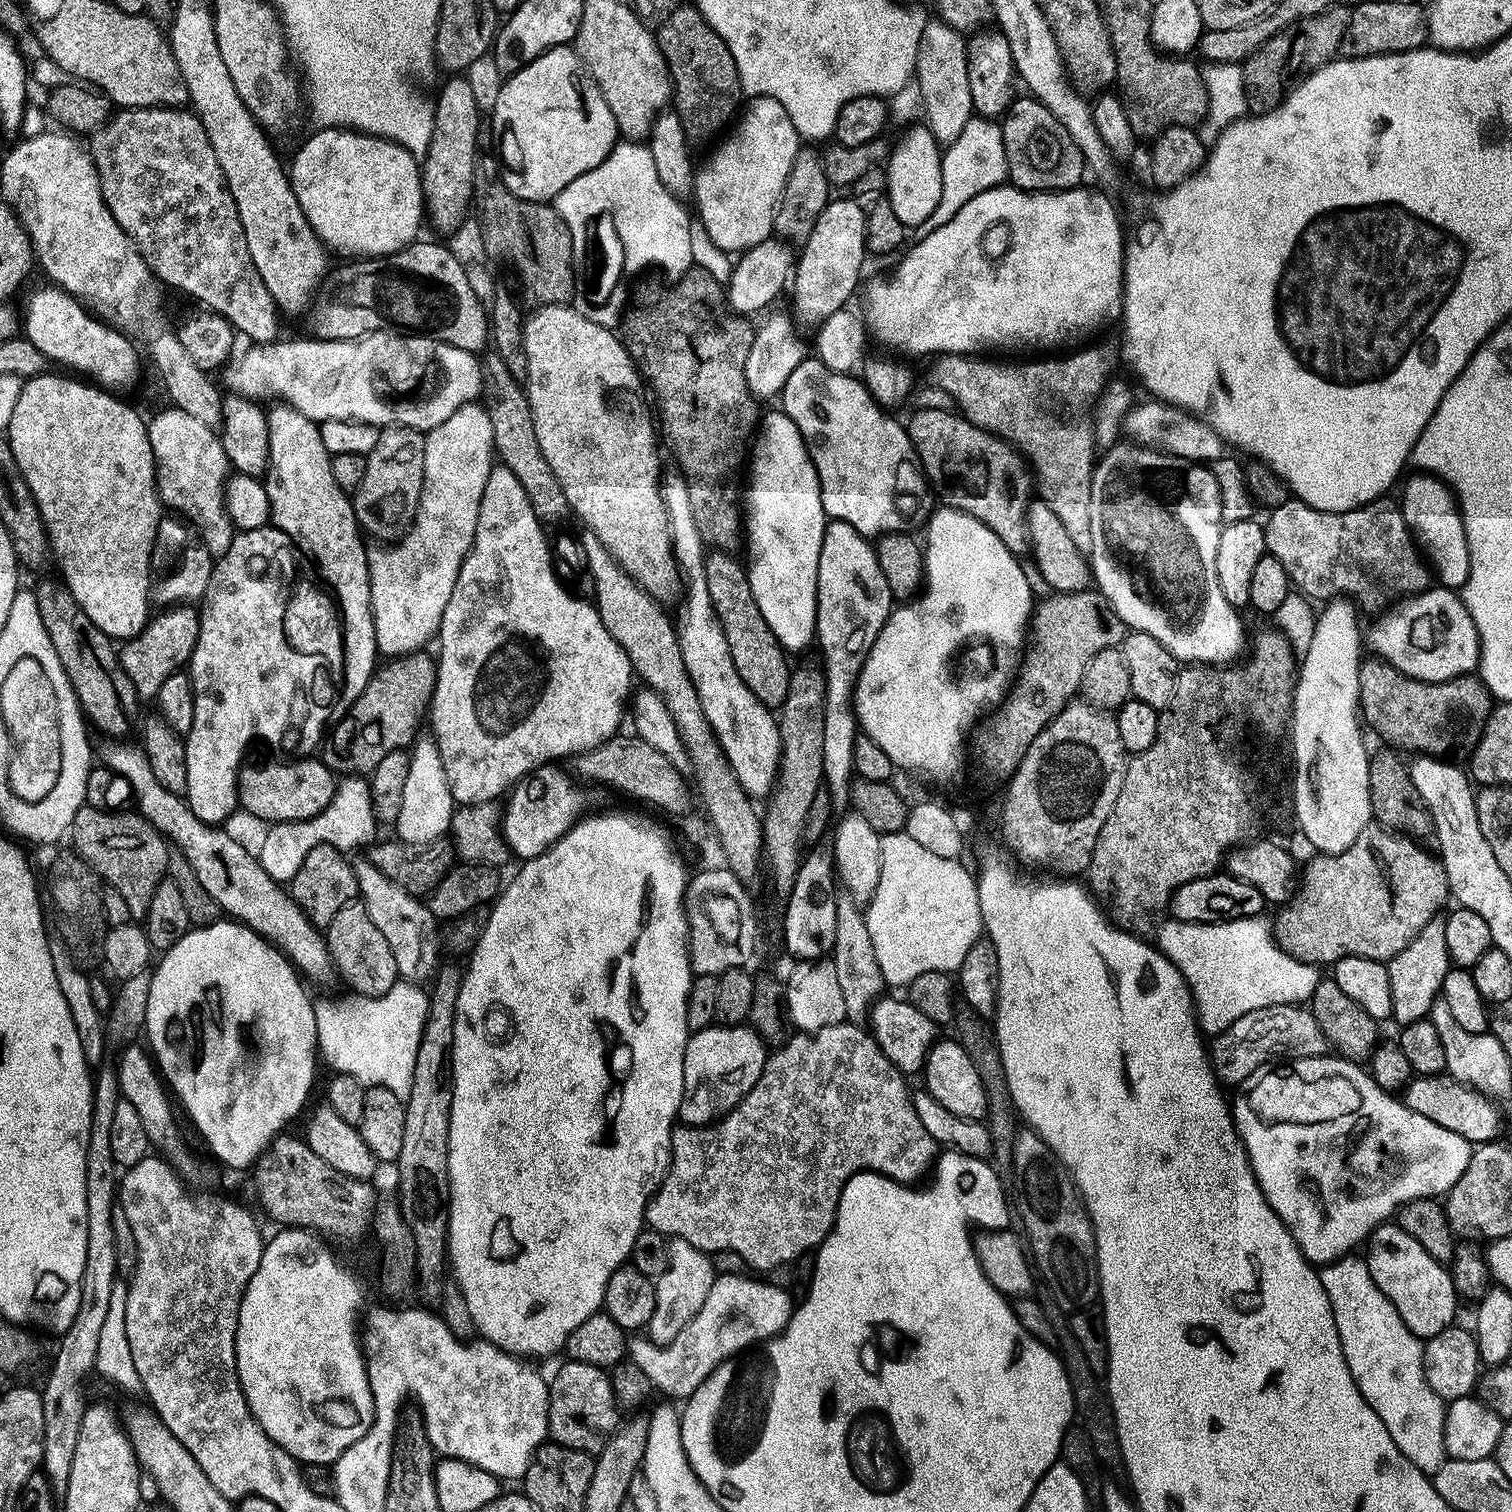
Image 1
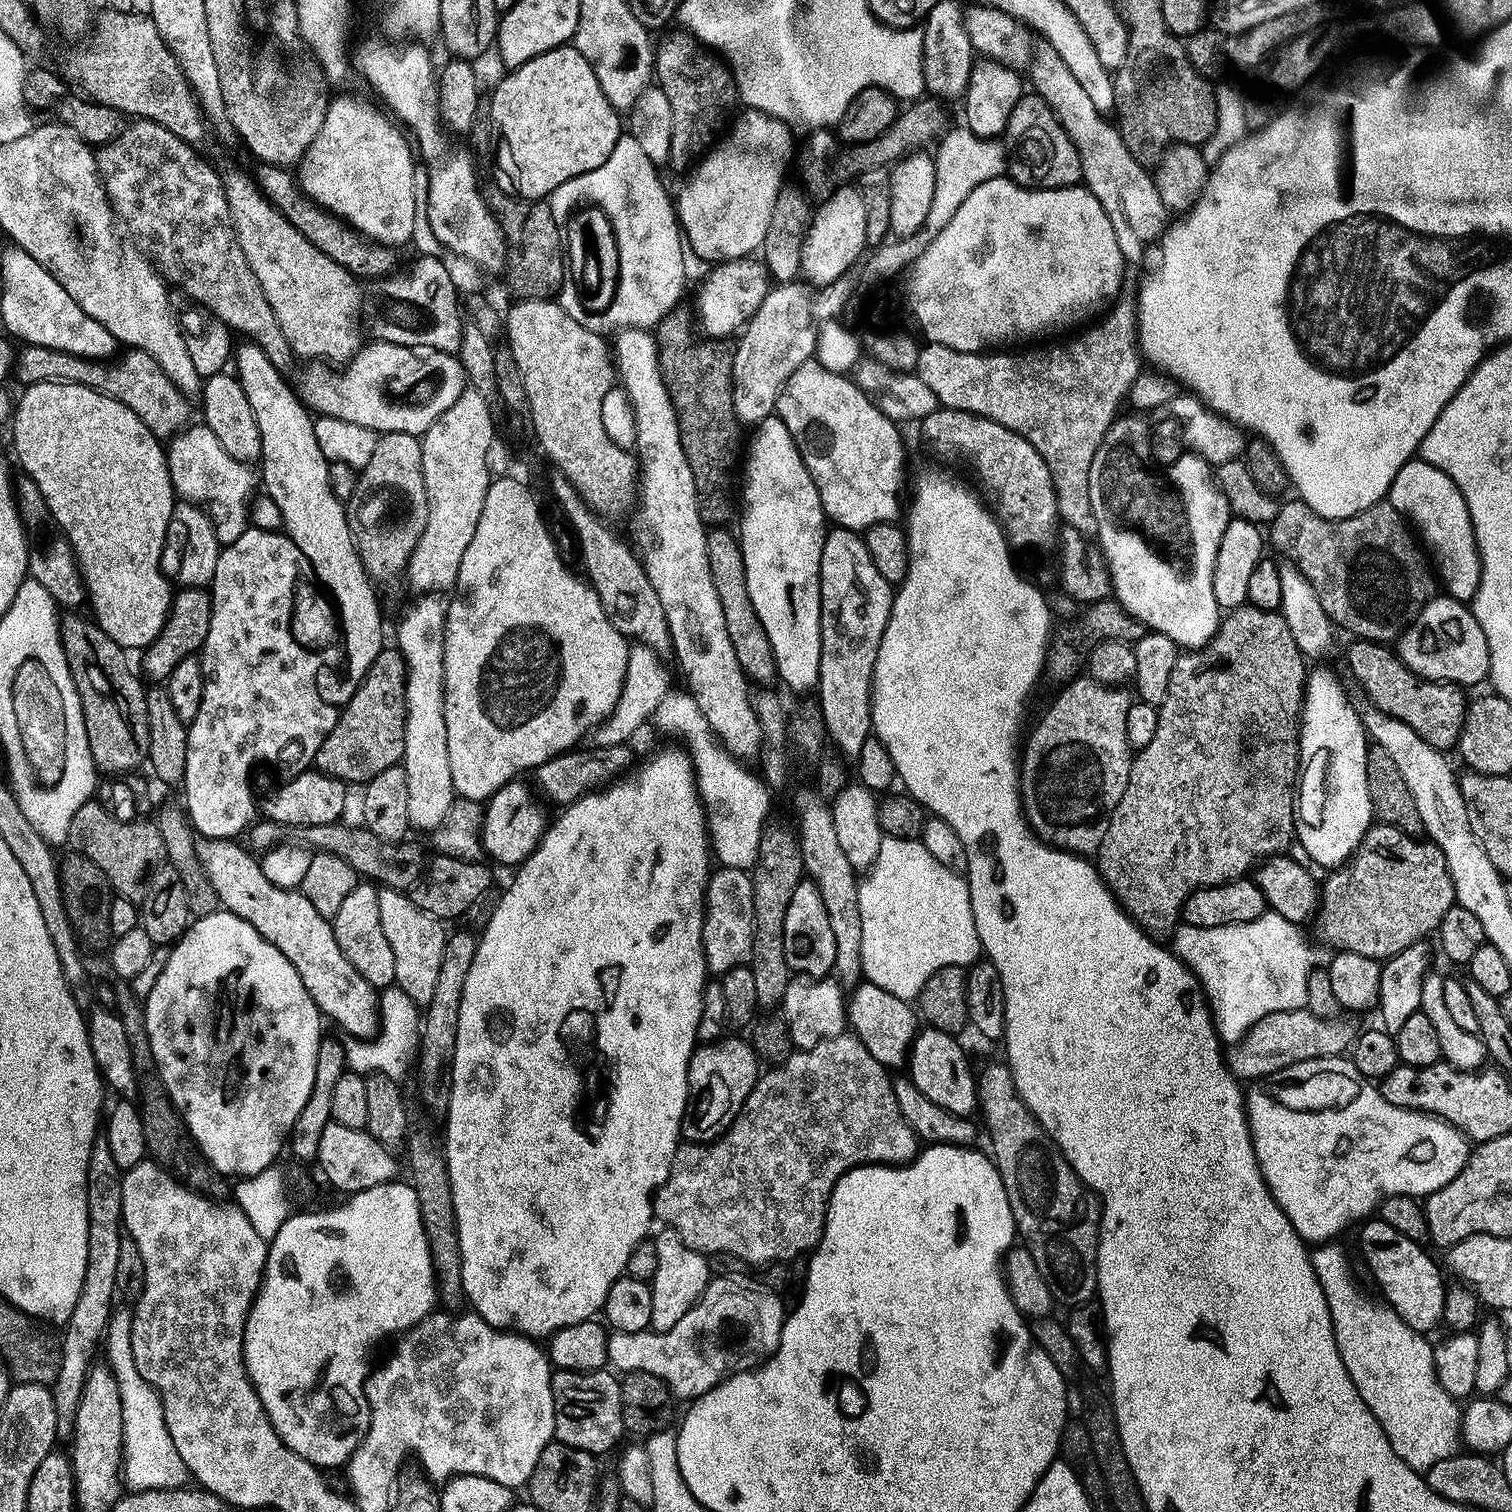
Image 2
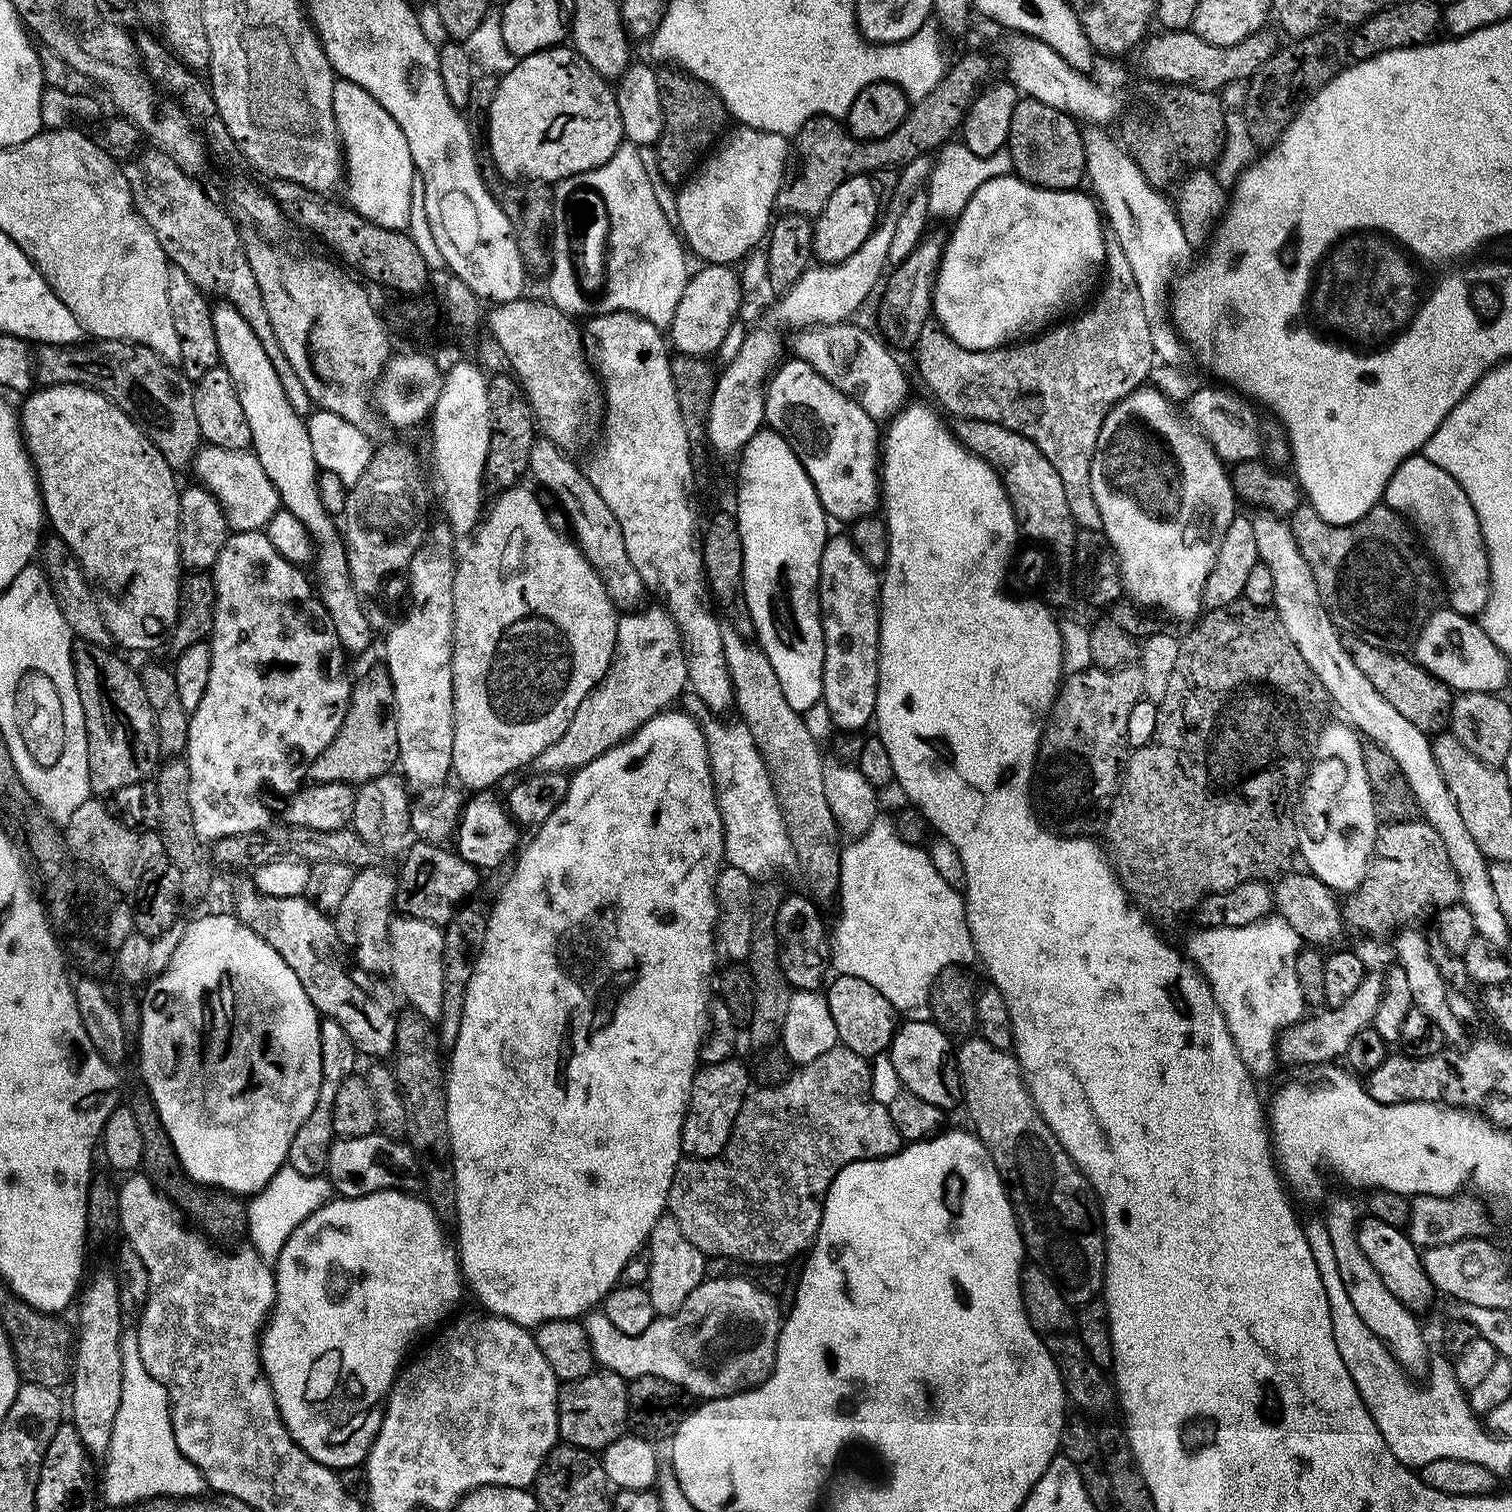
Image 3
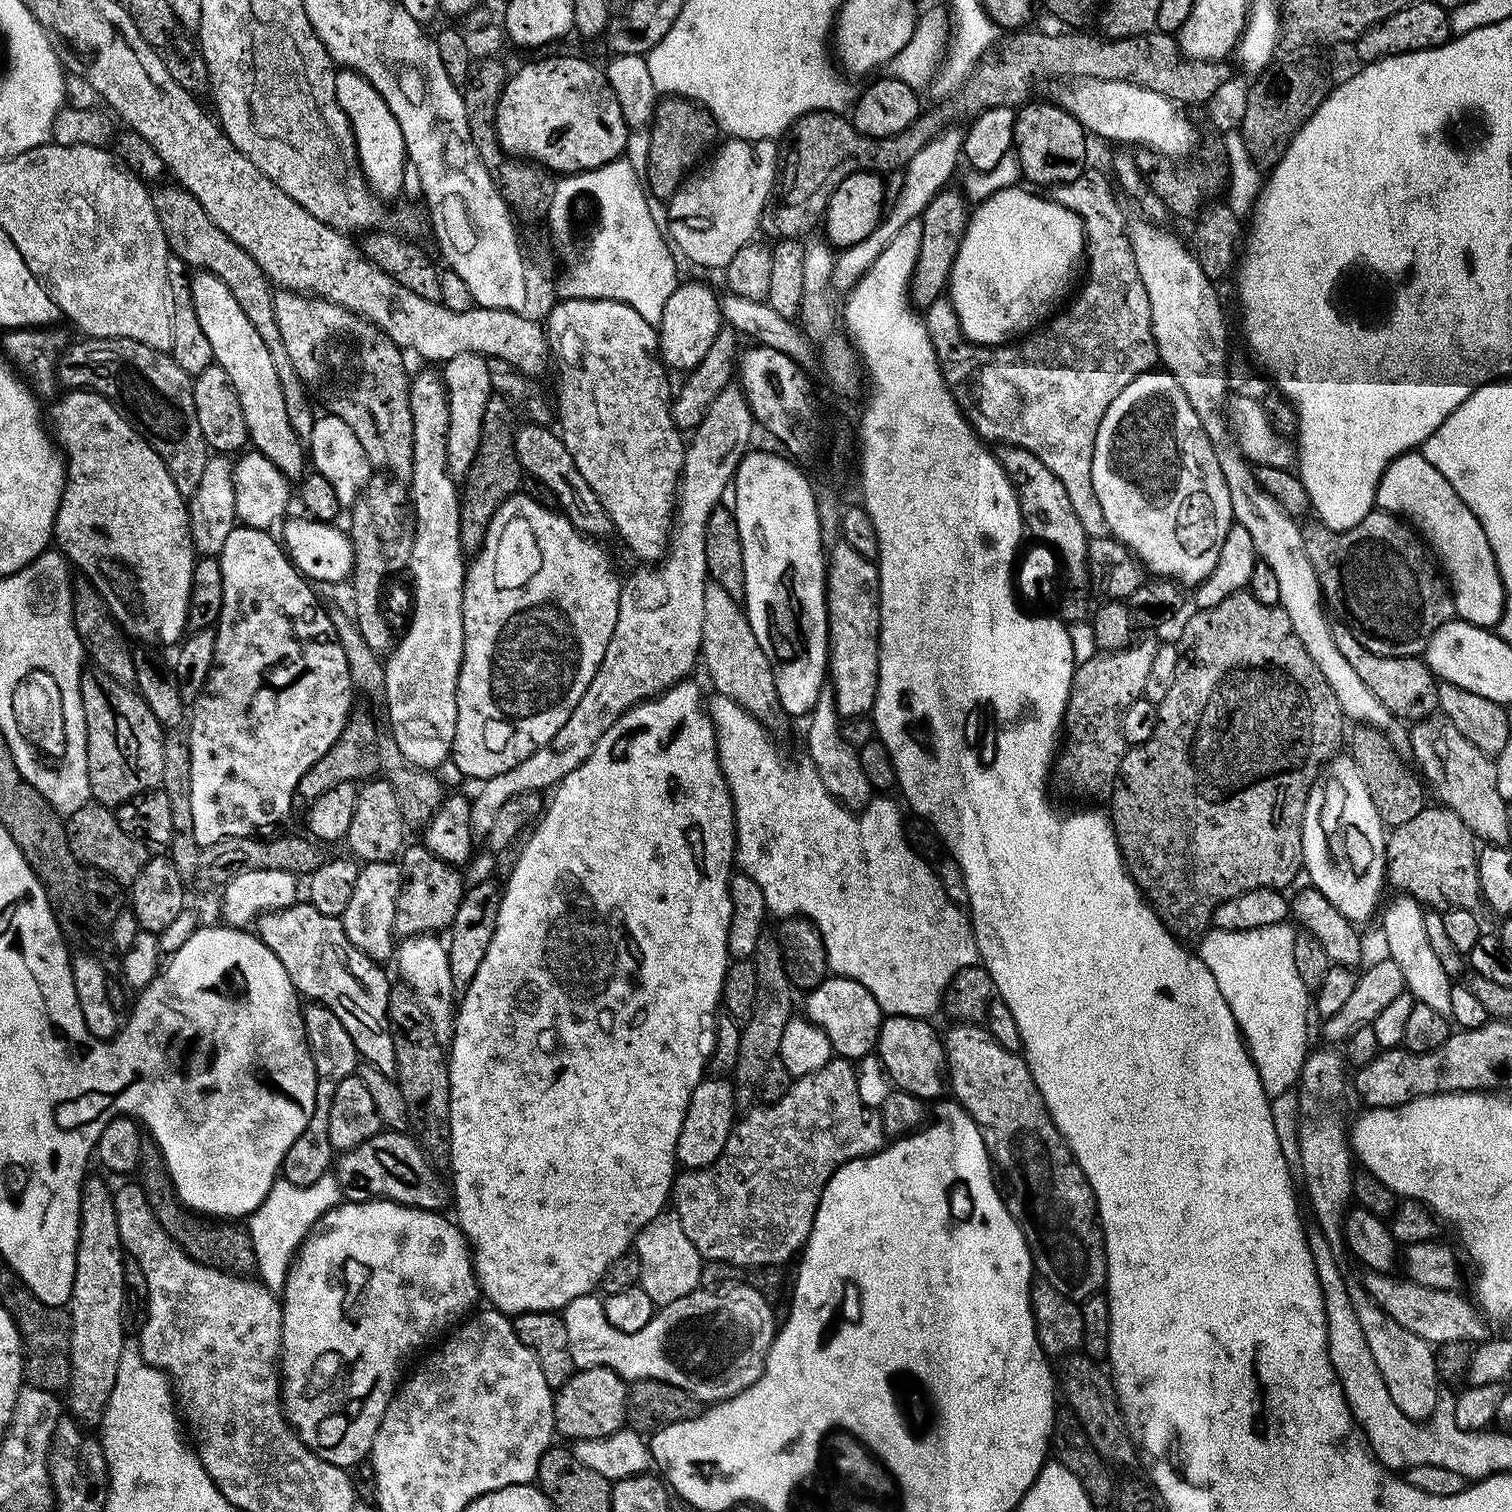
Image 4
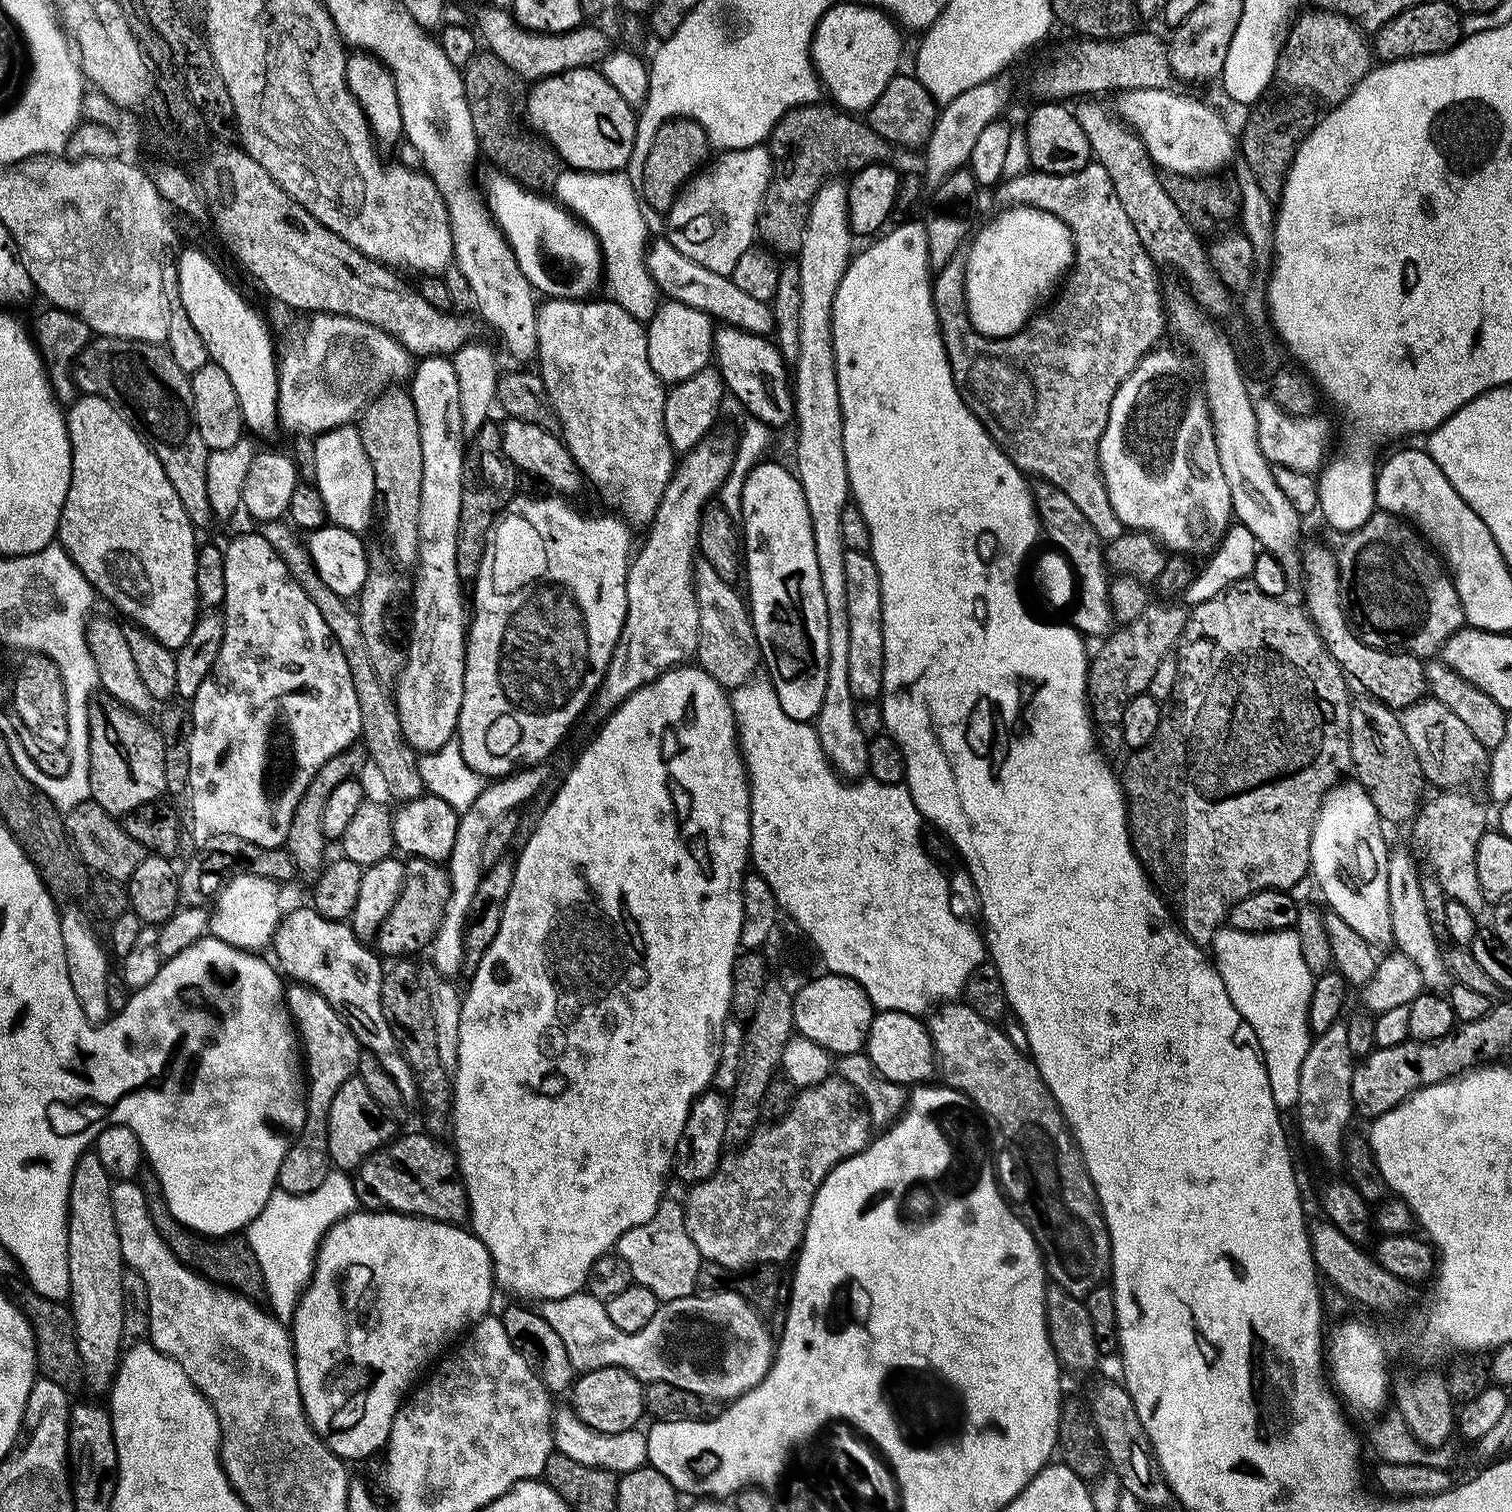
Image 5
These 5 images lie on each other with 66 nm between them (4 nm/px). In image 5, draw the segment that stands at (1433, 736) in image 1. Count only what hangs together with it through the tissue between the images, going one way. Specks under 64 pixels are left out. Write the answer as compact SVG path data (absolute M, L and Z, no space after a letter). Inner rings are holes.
M1306 544L1298 556L1298 568L1304 571L1302 608L1328 653L1342 665L1343 671L1353 681L1356 679L1368 691L1365 693L1371 699L1380 700L1393 710L1403 710L1425 699L1428 692L1424 673L1425 661L1405 652L1371 648L1363 644L1353 632L1342 607L1342 581L1336 566L1335 553L1329 547L1326 549L1320 544Z

